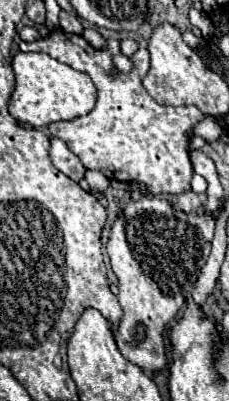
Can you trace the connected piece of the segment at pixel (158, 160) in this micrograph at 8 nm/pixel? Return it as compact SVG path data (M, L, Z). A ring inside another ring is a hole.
M55 29L39 41L21 41L19 49L49 53L57 61L67 63L93 79L99 93L95 109L73 121L49 125L49 133L65 141L67 147L81 159L85 169L97 169L105 177L117 181L143 181L149 187L149 195L181 195L191 191L193 165L189 157L189 139L193 127L207 115L203 115L195 105L161 105L145 91L141 81L149 67L147 49L139 49L129 57L133 63L129 73L121 73L113 65L113 55L121 53L117 39L109 39L105 49L95 49L81 35Z

